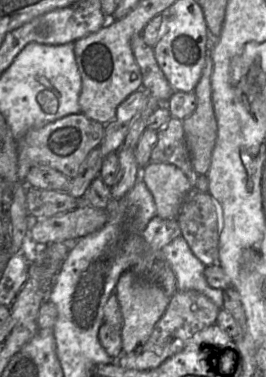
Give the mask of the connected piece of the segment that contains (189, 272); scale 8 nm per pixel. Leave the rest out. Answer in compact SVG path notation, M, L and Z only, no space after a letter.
M182 235L162 248L162 256L175 274L178 291L197 291L208 297L219 309L223 308L224 290L216 289L208 285L204 276L206 266L194 256Z

